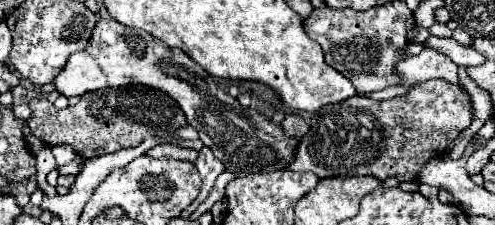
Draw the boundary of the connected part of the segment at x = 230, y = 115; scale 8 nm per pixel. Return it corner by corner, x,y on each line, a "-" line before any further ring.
100,17
84,51
70,55
66,67
54,77
54,89
64,97
132,83
154,87
178,101
188,123
198,131
198,139
212,149
226,171
232,171
238,177
280,171
294,161
294,151
300,141
286,137
282,125
272,123
272,119
258,109
242,107
236,97
222,89
220,99
214,99
218,95
218,85
202,67
198,67
198,63
188,59
180,49
166,49
162,41
154,39
150,33
118,25
114,19

